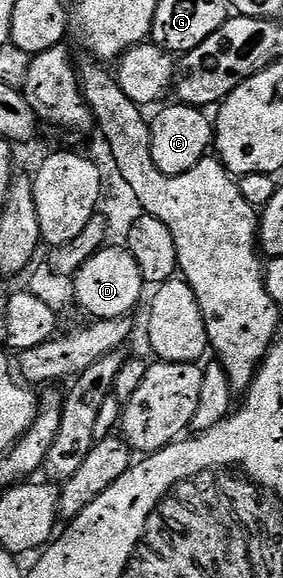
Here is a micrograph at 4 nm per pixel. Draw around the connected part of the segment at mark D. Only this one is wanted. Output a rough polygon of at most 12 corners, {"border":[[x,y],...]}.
{"border":[[127,246],[100,248],[74,277],[97,319],[131,316],[146,284]]}

